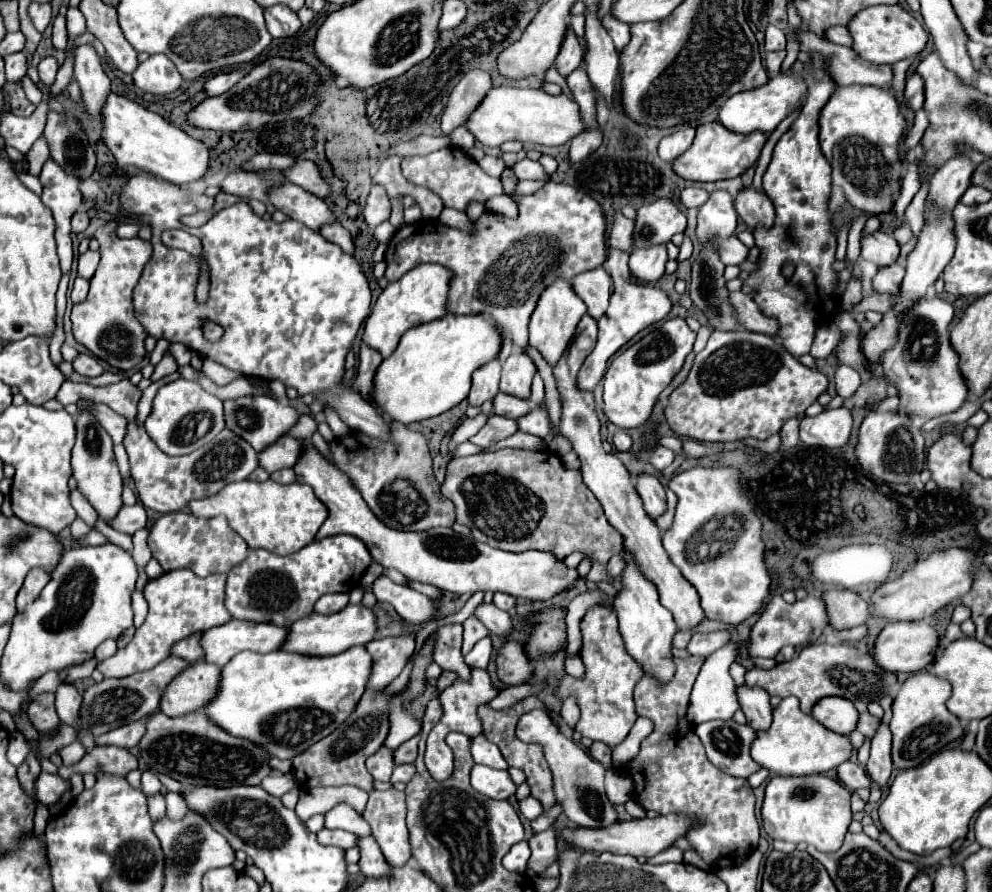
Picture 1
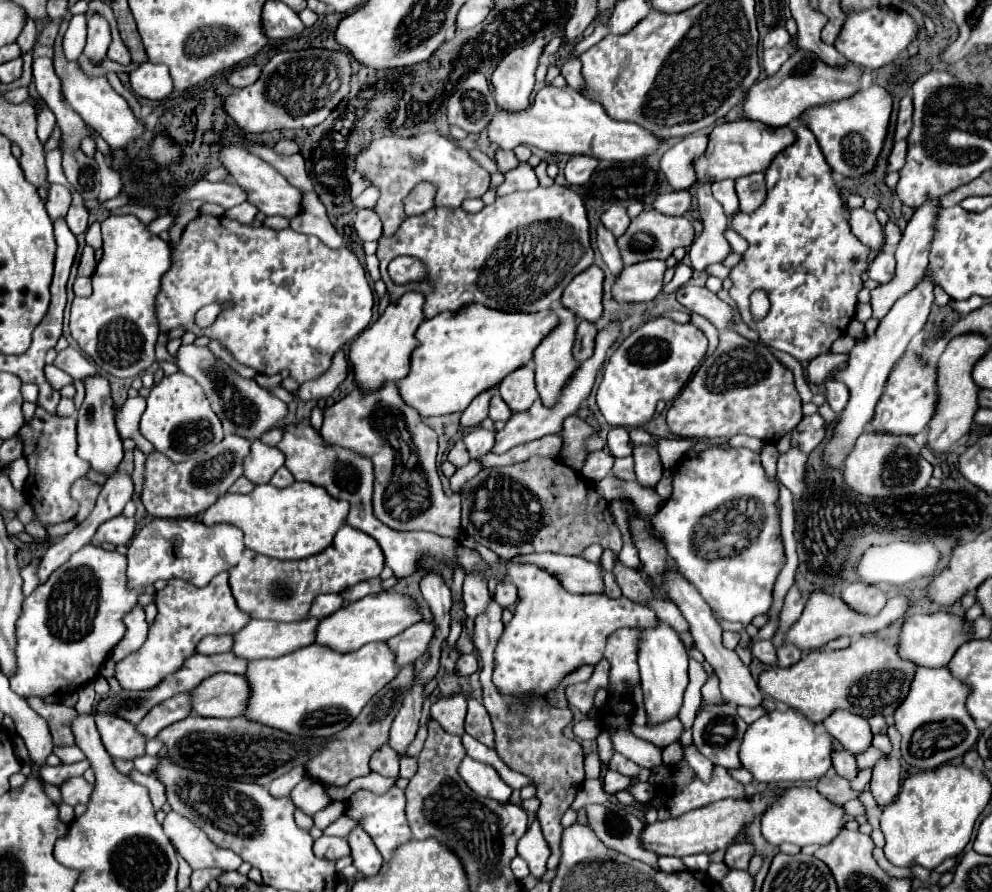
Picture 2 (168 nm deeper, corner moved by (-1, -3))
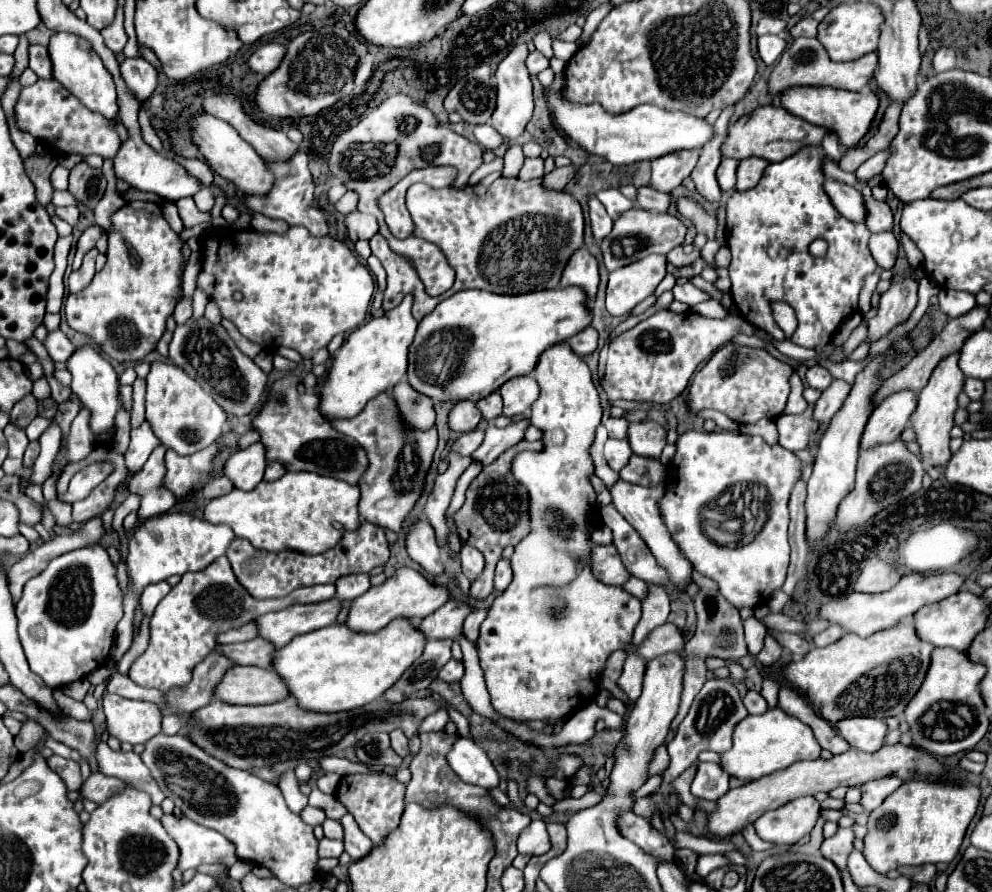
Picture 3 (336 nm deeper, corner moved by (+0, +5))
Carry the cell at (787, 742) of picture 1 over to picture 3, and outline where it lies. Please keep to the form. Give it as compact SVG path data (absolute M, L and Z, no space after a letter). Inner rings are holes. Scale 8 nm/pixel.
M769 708L765 714L747 716L735 726L733 746L721 754L721 768L729 776L751 782L777 770L785 770L799 760L817 760L819 754L821 746L807 724L785 714L781 708Z

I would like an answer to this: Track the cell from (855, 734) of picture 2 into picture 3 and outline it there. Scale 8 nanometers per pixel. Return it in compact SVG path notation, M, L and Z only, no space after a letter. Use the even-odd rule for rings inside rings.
M845 718L837 722L837 728L849 746L857 750L875 752L885 744L887 724L879 718Z

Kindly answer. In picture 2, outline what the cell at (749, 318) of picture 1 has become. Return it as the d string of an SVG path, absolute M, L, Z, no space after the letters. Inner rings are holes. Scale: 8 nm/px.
M688 284L680 286L676 292L676 300L682 306L686 306L690 312L708 318L718 330L728 330L734 324L736 308L720 300L708 288L698 288L698 286L688 286Z

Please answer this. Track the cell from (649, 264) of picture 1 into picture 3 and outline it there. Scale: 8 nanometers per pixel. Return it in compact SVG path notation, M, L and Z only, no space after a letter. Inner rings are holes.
M655 254L611 272L607 286L607 312L611 316L625 316L651 296L667 274L665 264L665 256Z

